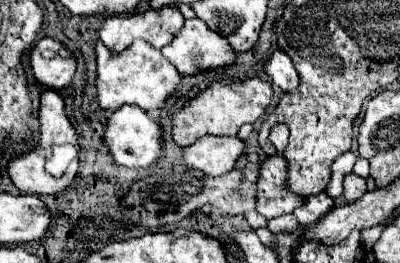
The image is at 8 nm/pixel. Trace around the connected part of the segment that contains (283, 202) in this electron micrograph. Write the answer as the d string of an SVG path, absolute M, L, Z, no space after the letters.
M277 153L263 161L257 187L257 211L263 217L279 217L305 205L305 197L293 195L293 191L289 191L287 173L289 163L285 163L283 155Z

